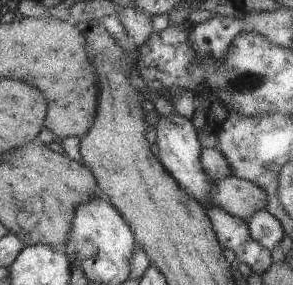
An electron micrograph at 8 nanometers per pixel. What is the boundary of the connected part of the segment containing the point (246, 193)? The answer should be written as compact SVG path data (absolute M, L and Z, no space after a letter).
M230 176L213 181L211 204L223 208L225 212L247 220L255 212L267 210L267 194L248 180Z

